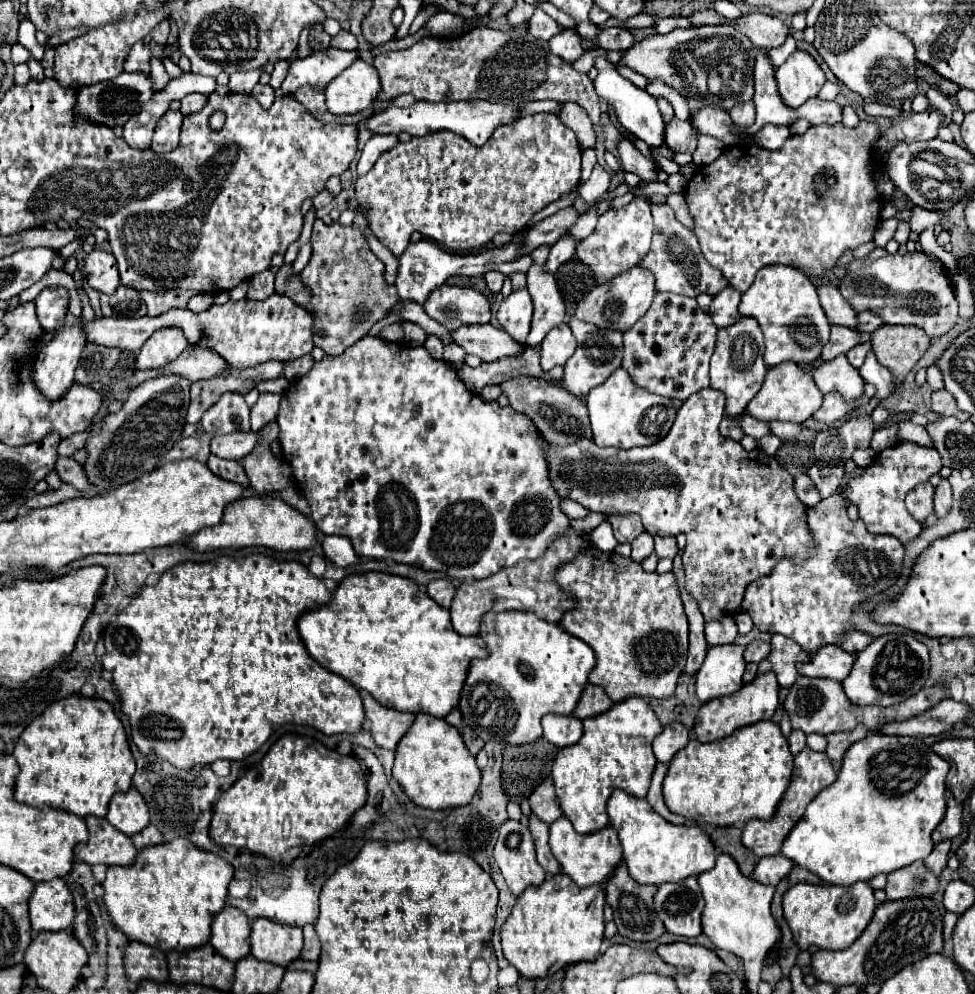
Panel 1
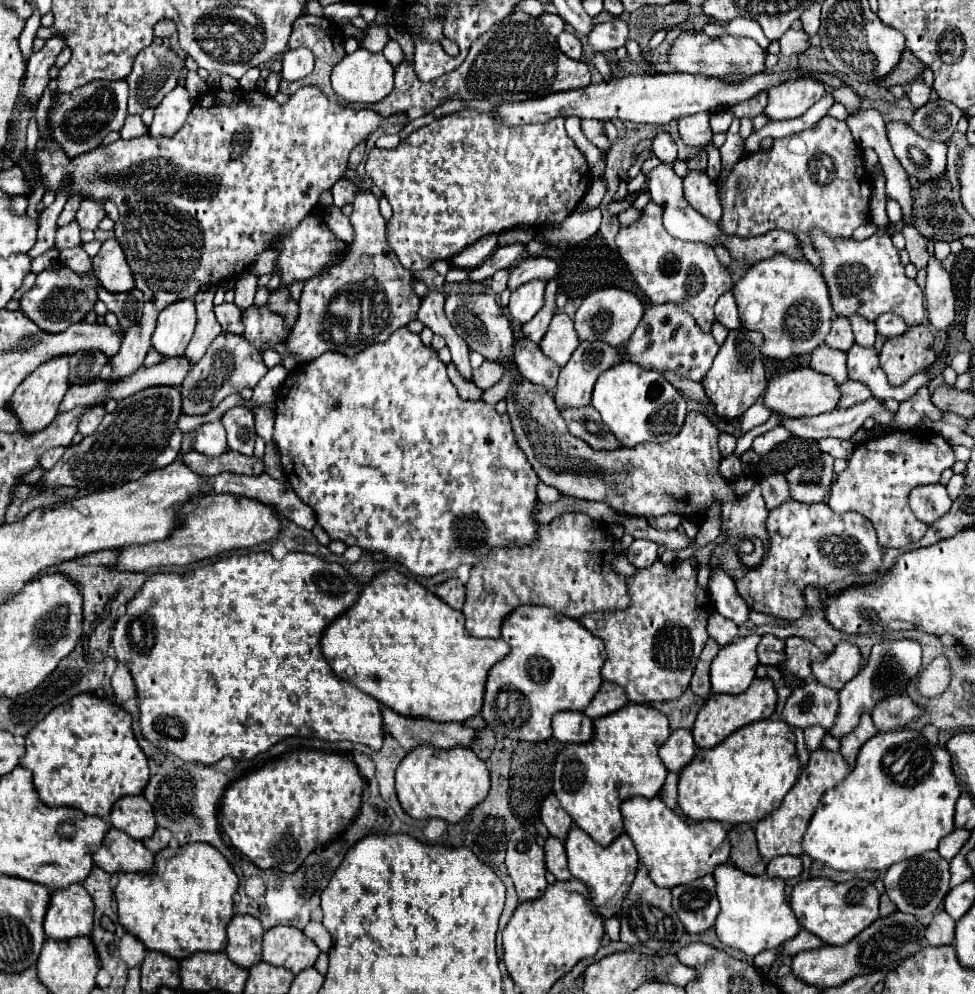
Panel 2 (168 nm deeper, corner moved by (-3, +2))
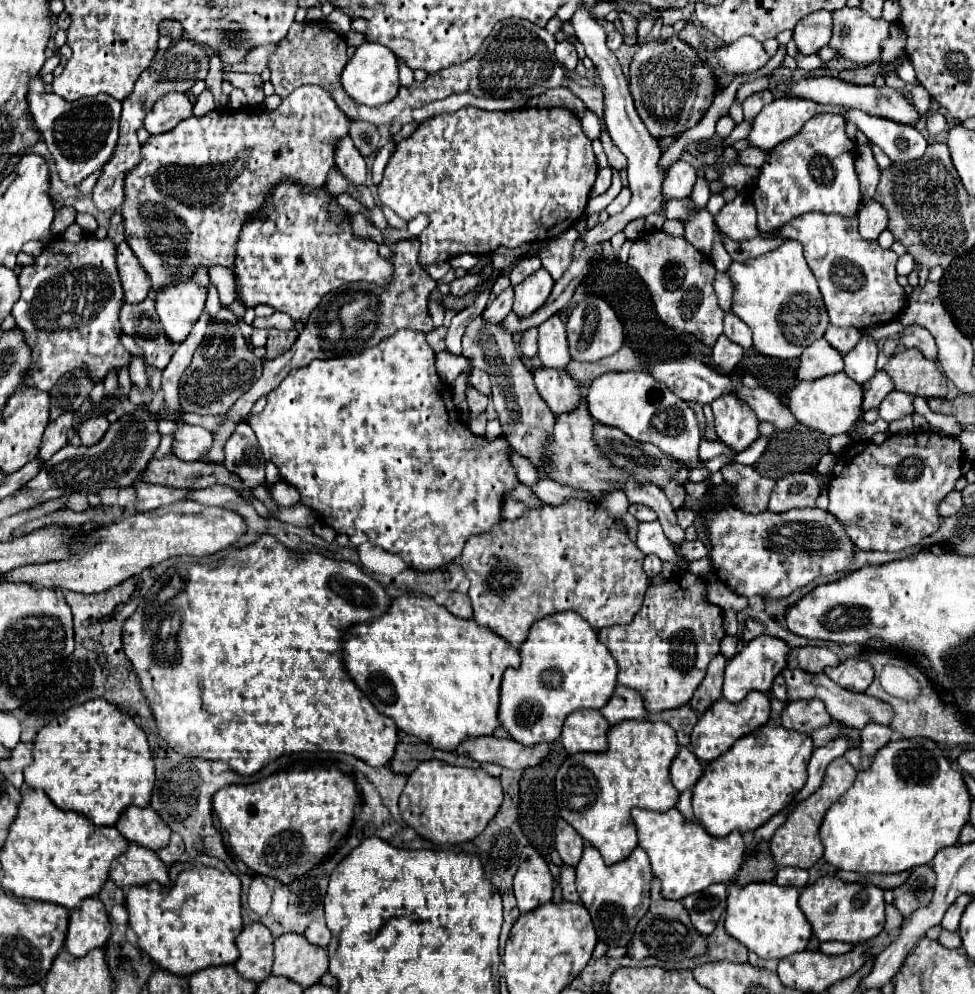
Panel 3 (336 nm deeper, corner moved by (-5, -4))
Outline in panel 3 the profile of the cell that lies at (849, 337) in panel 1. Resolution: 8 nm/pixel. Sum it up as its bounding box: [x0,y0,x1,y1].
[825,327,861,355]

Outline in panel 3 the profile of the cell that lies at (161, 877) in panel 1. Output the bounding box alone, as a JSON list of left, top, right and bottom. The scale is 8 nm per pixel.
[125,865,243,977]

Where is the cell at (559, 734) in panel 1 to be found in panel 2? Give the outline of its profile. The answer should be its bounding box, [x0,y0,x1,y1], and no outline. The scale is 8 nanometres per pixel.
[553,711,593,743]

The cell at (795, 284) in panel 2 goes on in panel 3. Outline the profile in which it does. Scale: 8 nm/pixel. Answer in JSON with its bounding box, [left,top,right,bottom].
[727,239,829,359]

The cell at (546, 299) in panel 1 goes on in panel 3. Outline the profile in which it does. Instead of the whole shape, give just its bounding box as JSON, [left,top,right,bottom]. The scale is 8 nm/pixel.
[519,329,537,359]

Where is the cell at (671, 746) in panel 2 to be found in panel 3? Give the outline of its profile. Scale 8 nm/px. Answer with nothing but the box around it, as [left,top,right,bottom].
[671,747,703,791]

